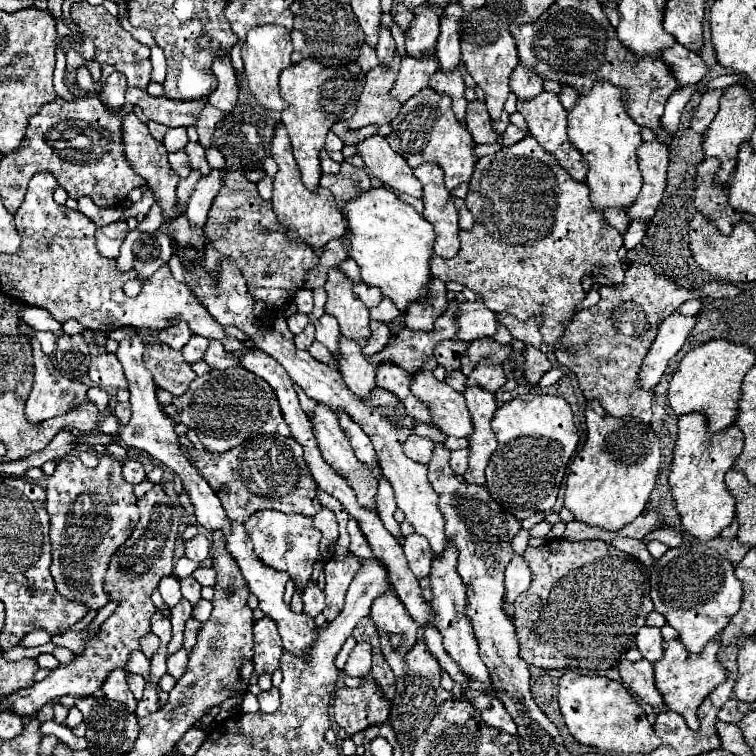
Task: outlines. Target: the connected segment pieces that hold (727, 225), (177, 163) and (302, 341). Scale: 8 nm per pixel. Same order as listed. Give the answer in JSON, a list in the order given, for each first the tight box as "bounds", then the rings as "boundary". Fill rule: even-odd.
[{"bounds":[694,158,742,234],"boundary":[[[708,158],[698,166],[696,172],[696,180],[694,180],[694,206],[700,214],[704,214],[708,220],[712,220],[712,224],[722,232],[722,234],[730,234],[734,224],[742,218],[740,212],[734,212],[734,208],[728,204],[728,192],[726,186],[714,186],[712,178],[714,172],[718,170],[718,160]]]},{"bounds":[168,152,190,178],"boundary":[[[174,152],[174,154],[168,154],[168,162],[172,166],[172,170],[180,176],[180,178],[186,178],[190,174],[190,162],[188,162],[188,156],[186,152]]]},{"bounds":[294,324,314,350],"boundary":[[[308,324],[298,336],[294,336],[294,344],[300,350],[308,350],[312,346],[312,342],[314,342],[314,326],[312,324]]]}]

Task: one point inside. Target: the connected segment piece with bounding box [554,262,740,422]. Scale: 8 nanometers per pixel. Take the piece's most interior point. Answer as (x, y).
(611, 339)

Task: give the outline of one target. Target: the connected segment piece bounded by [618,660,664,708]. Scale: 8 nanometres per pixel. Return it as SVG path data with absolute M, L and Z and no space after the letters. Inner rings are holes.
M622 660L618 664L622 682L626 688L630 688L640 700L644 700L652 708L662 708L664 700L654 684L654 664L648 660Z

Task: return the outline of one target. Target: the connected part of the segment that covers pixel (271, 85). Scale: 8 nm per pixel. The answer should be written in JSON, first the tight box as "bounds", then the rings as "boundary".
{"bounds":[242,24,292,112],"boundary":[[[268,24],[268,26],[256,26],[256,28],[248,30],[246,42],[242,46],[244,74],[248,80],[248,88],[260,106],[276,110],[276,112],[282,112],[286,108],[284,100],[280,98],[278,76],[284,68],[288,68],[292,64],[290,54],[292,54],[292,42],[290,42],[290,34],[284,28]]]}

